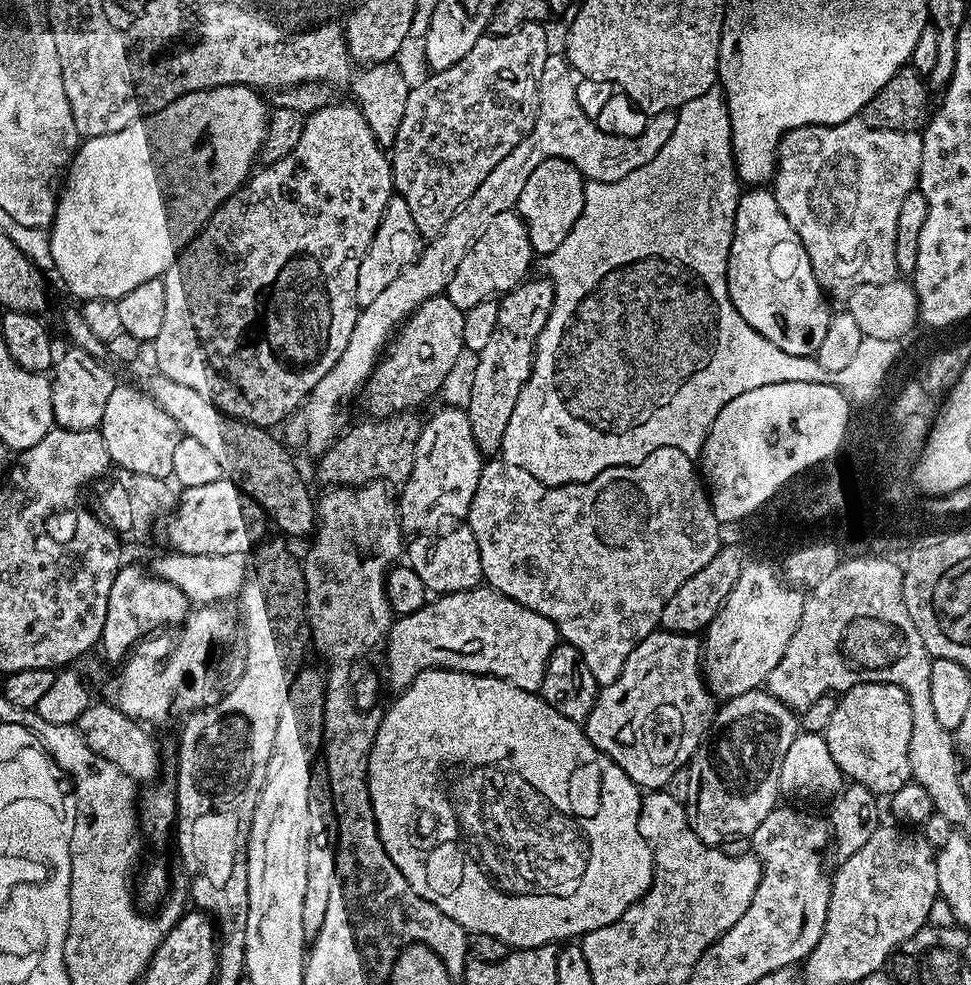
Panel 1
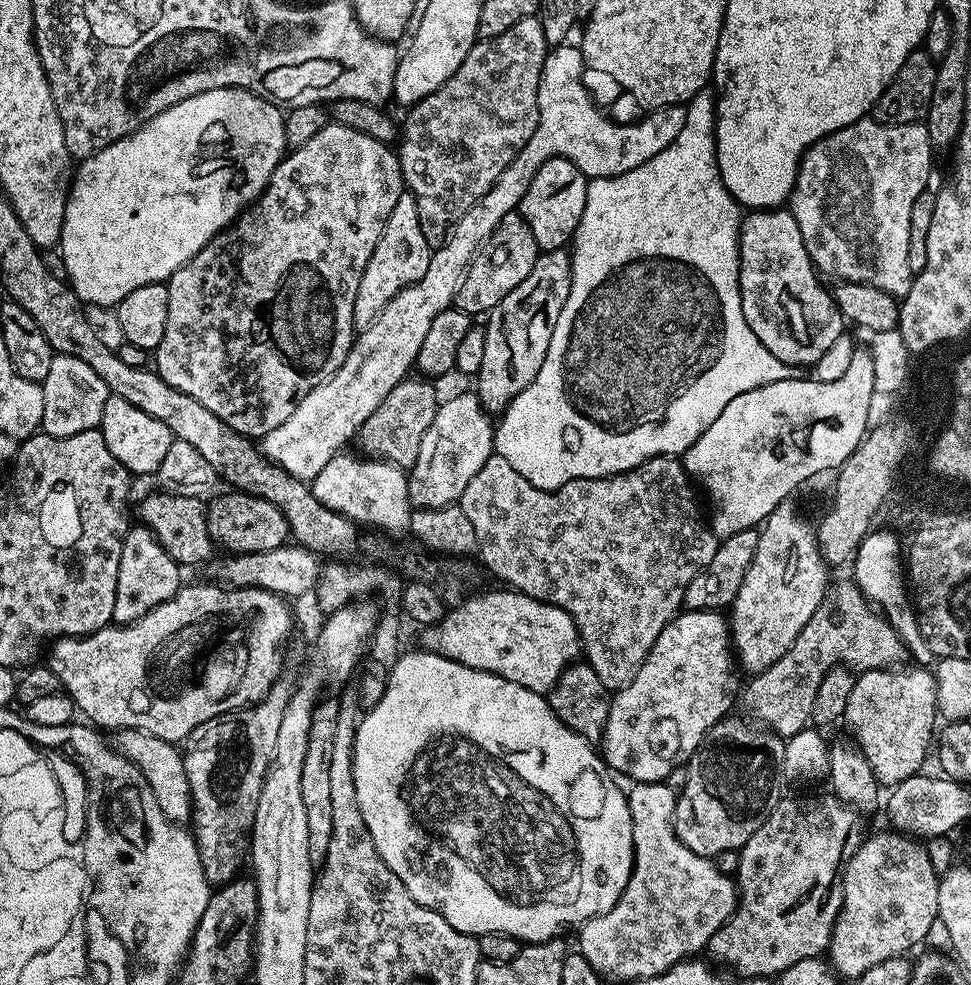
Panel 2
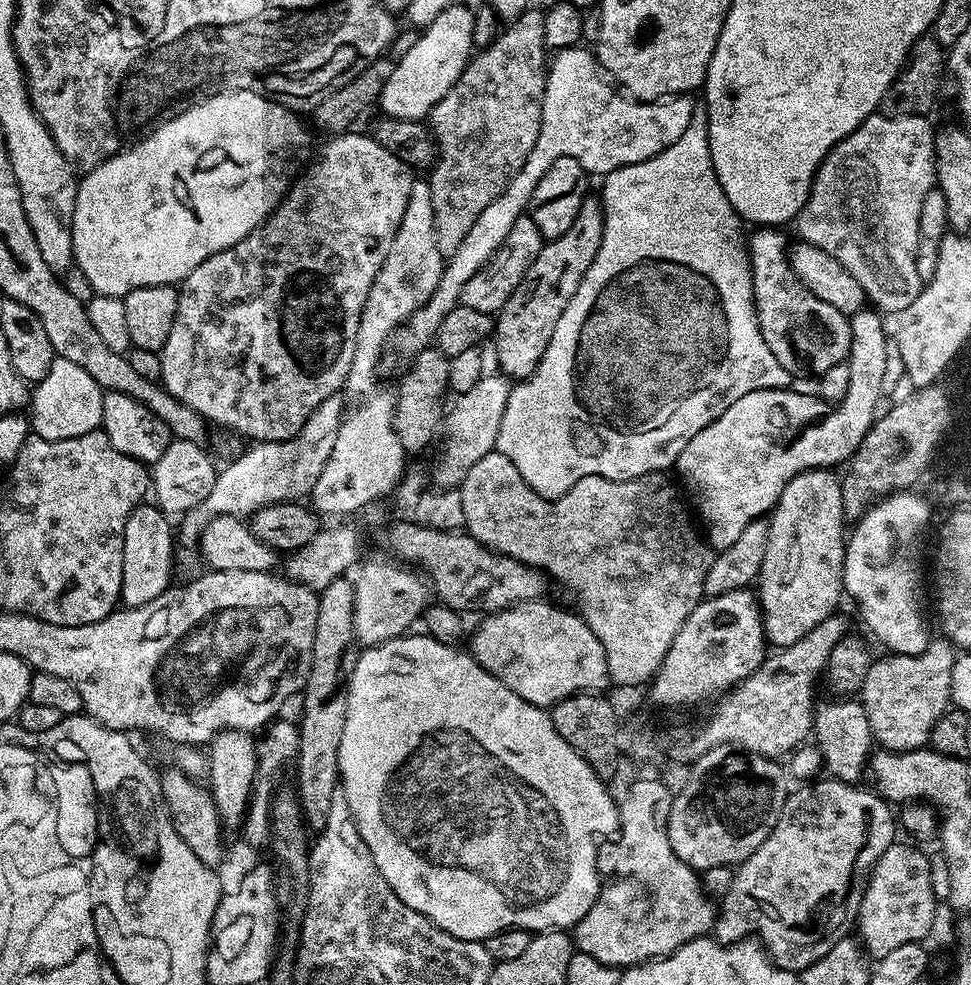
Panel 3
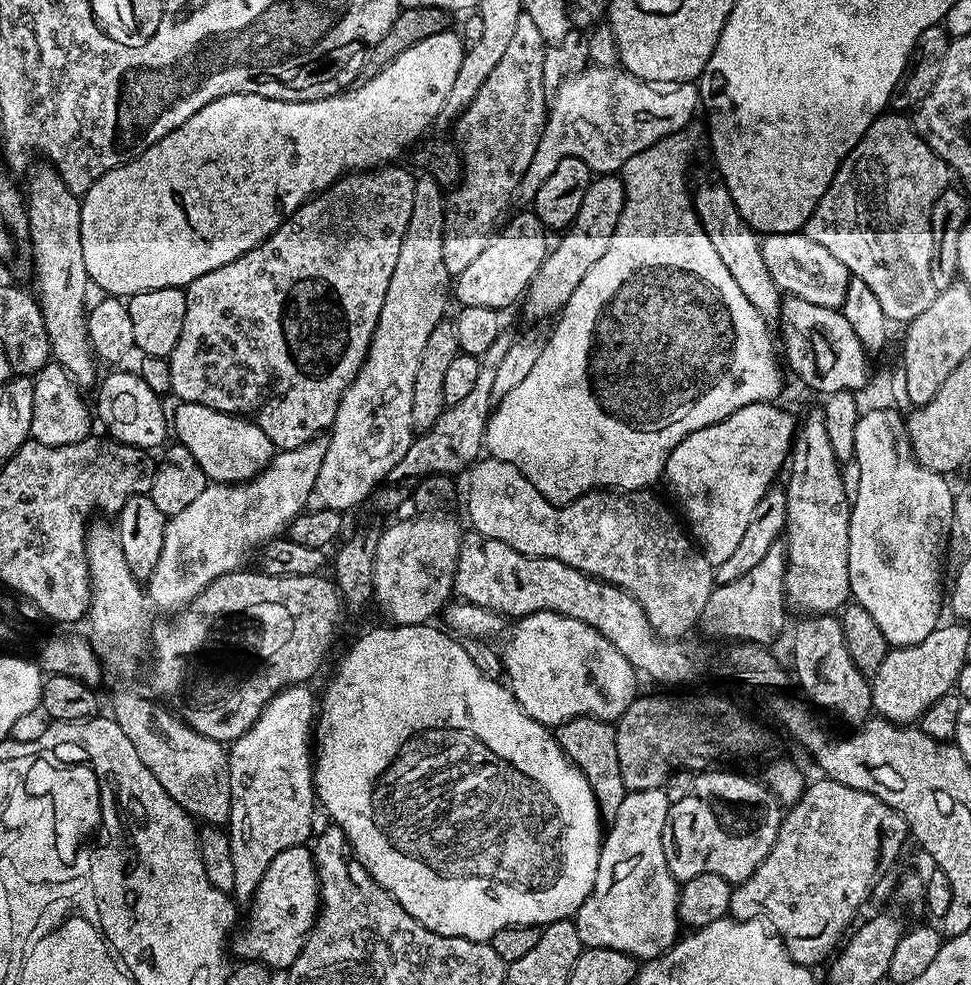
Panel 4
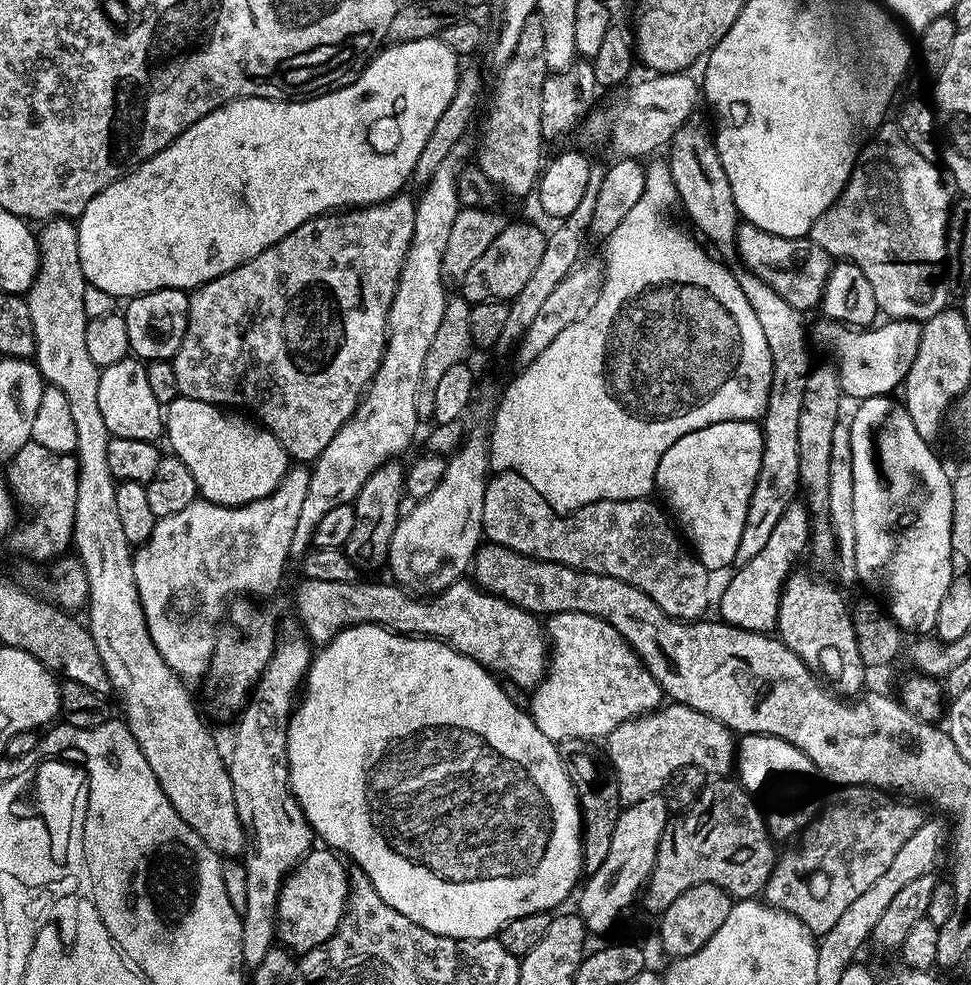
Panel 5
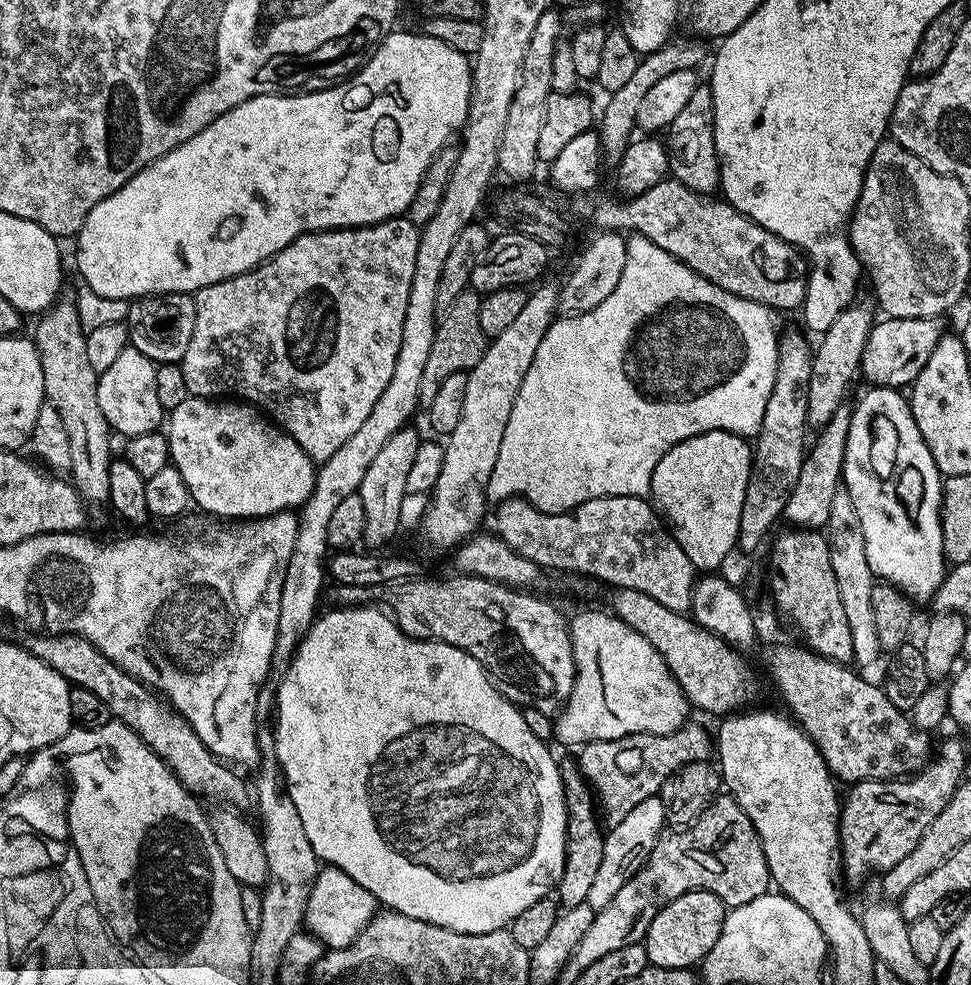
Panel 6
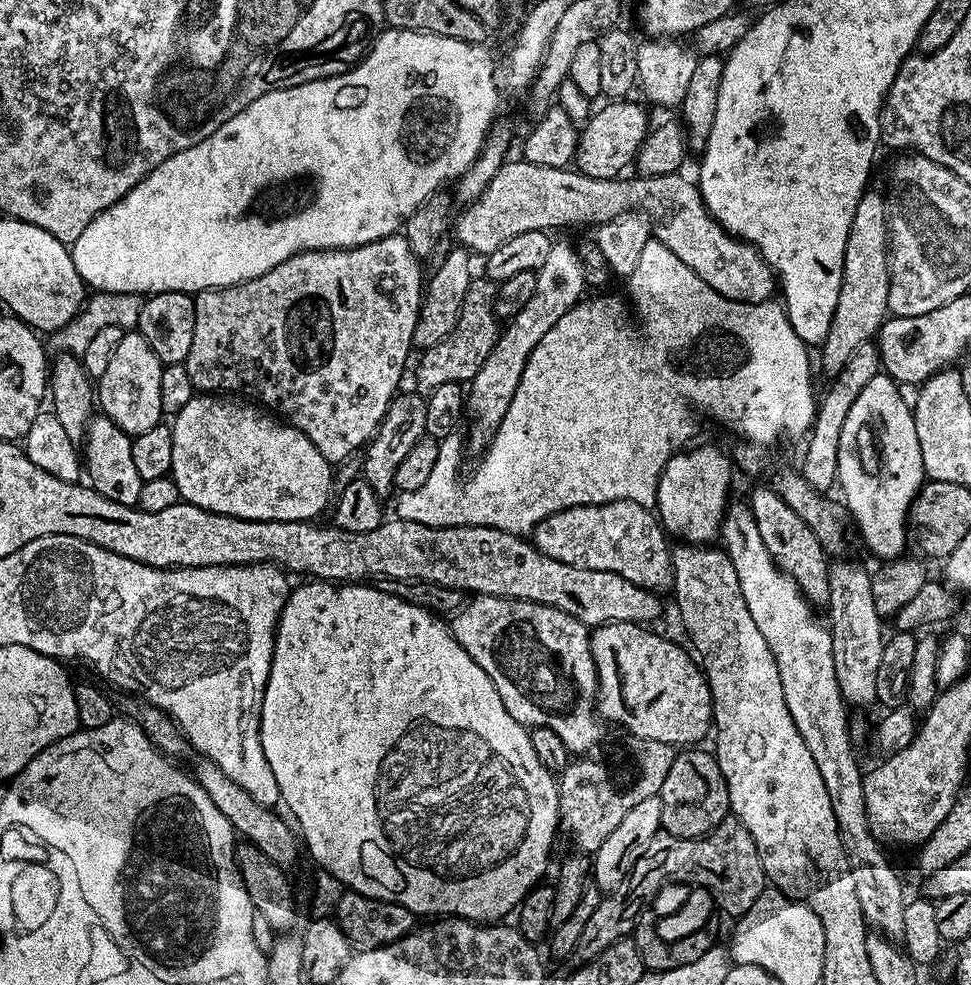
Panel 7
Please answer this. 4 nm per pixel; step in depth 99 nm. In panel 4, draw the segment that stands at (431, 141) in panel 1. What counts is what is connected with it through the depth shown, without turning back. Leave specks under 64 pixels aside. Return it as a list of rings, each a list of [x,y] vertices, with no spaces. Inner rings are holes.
[[[524,11],[518,18],[518,26],[507,49],[502,53],[498,66],[494,66],[490,78],[482,82],[482,90],[474,94],[474,102],[470,102],[470,106],[466,106],[463,114],[456,119],[454,140],[464,163],[464,173],[460,176],[460,183],[447,193],[444,201],[442,262],[446,262],[449,277],[460,276],[462,270],[466,270],[466,266],[470,266],[470,262],[474,262],[474,258],[478,258],[478,254],[486,250],[490,237],[501,223],[500,215],[507,210],[512,196],[514,200],[519,193],[522,174],[526,174],[526,166],[530,166],[530,158],[534,158],[534,150],[538,150],[538,138],[542,138],[550,107],[550,96],[542,78],[545,47],[538,25],[531,20],[530,14]]]

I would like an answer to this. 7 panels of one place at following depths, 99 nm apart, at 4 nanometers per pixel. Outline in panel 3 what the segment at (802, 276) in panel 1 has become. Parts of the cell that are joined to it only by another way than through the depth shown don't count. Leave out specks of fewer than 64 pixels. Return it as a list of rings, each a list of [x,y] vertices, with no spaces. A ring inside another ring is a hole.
[[[760,226],[755,229],[752,241],[747,241],[746,251],[748,262],[752,269],[752,305],[756,308],[756,321],[760,327],[762,338],[766,346],[770,346],[770,354],[778,358],[778,362],[787,372],[805,372],[812,378],[826,374],[834,366],[845,363],[848,351],[852,348],[852,325],[849,317],[842,315],[830,302],[822,302],[812,291],[804,285],[804,281],[797,278],[794,270],[788,264],[786,244],[779,227]]]

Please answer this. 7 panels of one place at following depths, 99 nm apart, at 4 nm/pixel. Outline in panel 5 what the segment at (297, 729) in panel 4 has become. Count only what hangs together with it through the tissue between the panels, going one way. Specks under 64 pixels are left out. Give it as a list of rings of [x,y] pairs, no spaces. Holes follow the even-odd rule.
[[[303,635],[300,636],[288,636],[285,640],[283,637],[277,643],[266,670],[239,713],[236,745],[226,764],[234,786],[238,818],[248,836],[248,846],[242,857],[246,870],[242,958],[249,969],[256,968],[277,943],[276,903],[284,879],[314,847],[312,827],[308,825],[304,811],[289,786],[288,721],[292,719],[294,701],[301,691],[314,655],[313,645]]]

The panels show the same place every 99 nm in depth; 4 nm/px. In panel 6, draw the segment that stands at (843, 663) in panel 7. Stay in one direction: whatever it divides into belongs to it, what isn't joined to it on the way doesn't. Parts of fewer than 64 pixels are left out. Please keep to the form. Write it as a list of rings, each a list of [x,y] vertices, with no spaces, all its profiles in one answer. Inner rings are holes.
[[[843,486],[832,499],[826,535],[830,546],[830,563],[834,570],[834,579],[838,582],[838,595],[842,598],[842,607],[850,626],[850,639],[854,644],[852,659],[857,665],[872,664],[882,656],[878,634],[874,631],[874,608],[870,602],[874,577],[870,570],[870,562],[866,562],[866,537],[862,534],[862,522],[858,518],[858,510],[854,510],[854,502],[847,488]]]

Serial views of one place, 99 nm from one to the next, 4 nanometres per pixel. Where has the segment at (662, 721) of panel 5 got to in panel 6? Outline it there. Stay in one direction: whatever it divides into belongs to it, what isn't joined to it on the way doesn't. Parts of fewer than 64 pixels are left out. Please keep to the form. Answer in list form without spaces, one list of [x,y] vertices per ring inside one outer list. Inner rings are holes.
[[[689,722],[670,734],[630,734],[617,740],[595,740],[579,749],[580,773],[588,779],[598,797],[602,820],[611,826],[622,822],[638,802],[657,795],[660,787],[682,766],[708,760],[714,752],[714,740],[700,724]]]

